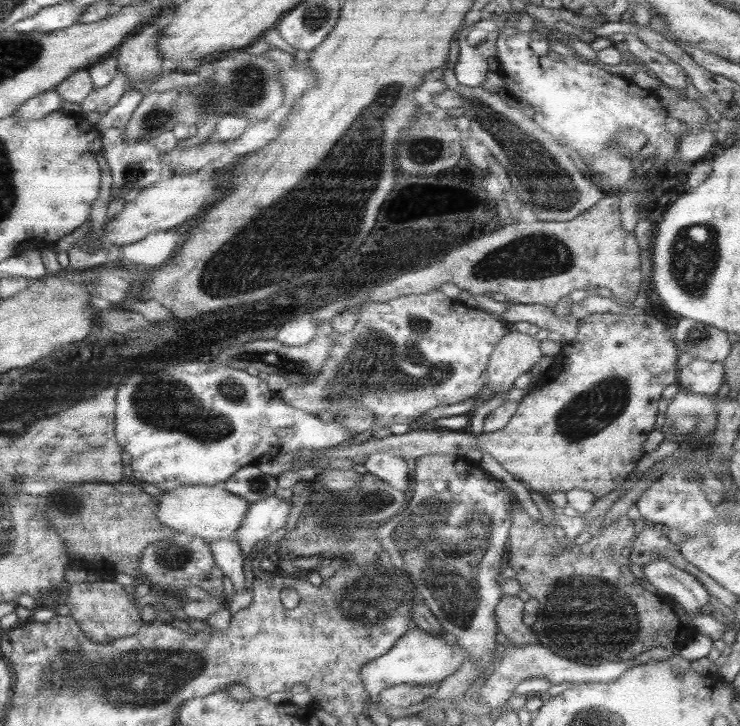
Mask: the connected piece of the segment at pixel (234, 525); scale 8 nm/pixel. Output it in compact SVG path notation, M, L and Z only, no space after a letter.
M223 483L216 485L178 485L171 490L163 490L157 498L155 517L169 529L203 539L206 543L217 542L223 538L237 541L235 532L249 508L249 501L229 493Z

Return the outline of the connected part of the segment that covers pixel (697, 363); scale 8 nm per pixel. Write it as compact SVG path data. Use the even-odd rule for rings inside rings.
M692 359L687 365L678 367L676 384L679 389L689 390L701 396L717 393L722 384L724 367L720 362Z

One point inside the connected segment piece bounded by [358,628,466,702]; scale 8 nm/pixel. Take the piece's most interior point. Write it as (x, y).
(416, 659)

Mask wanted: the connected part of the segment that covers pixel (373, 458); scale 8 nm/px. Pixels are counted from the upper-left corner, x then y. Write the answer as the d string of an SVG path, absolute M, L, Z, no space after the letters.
M386 452L365 454L365 472L404 492L408 484L409 466L405 459Z

